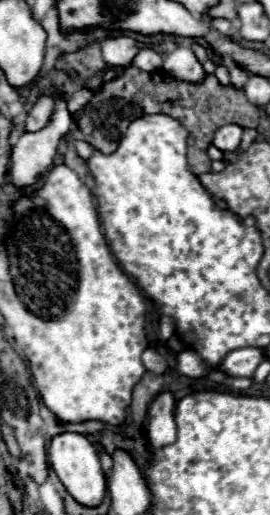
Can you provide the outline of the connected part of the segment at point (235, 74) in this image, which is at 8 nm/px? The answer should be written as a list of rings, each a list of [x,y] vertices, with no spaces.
[[[230,64],[228,70],[230,70],[230,82],[232,82],[232,86],[242,90],[244,84],[246,84],[246,80],[248,80],[248,72],[244,72],[244,70],[242,70],[240,66],[236,66],[236,64]]]

